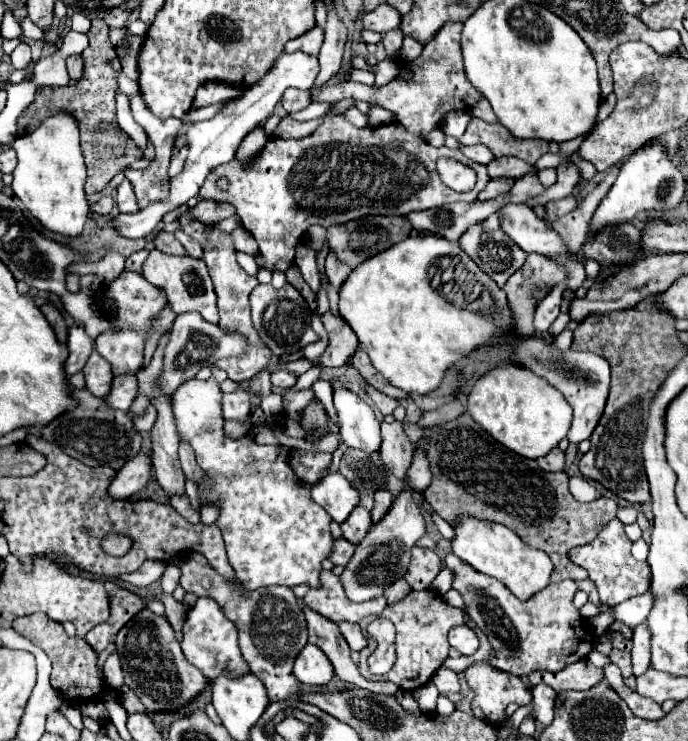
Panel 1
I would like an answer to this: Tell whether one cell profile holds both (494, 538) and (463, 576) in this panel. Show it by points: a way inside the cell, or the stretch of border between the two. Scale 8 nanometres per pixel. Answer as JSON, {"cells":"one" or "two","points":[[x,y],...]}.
{"cells":"two","points":[[452,551],[454,551],[454,554],[459,559],[469,564],[469,567],[474,568],[475,571],[497,579]]}

